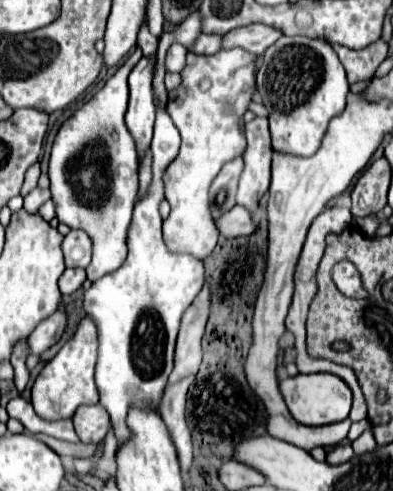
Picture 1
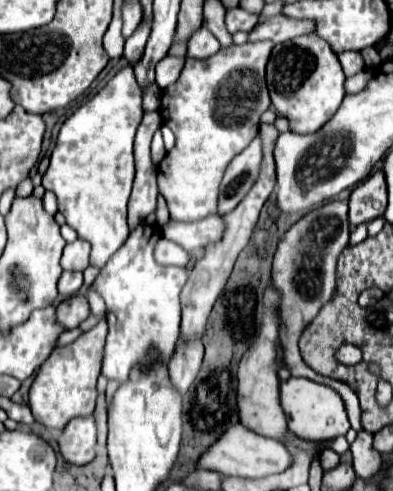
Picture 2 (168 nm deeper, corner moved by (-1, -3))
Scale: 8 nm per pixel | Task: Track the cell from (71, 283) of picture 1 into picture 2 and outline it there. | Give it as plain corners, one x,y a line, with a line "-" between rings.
64,272
58,280
58,292
62,296
72,296
82,286
82,272

